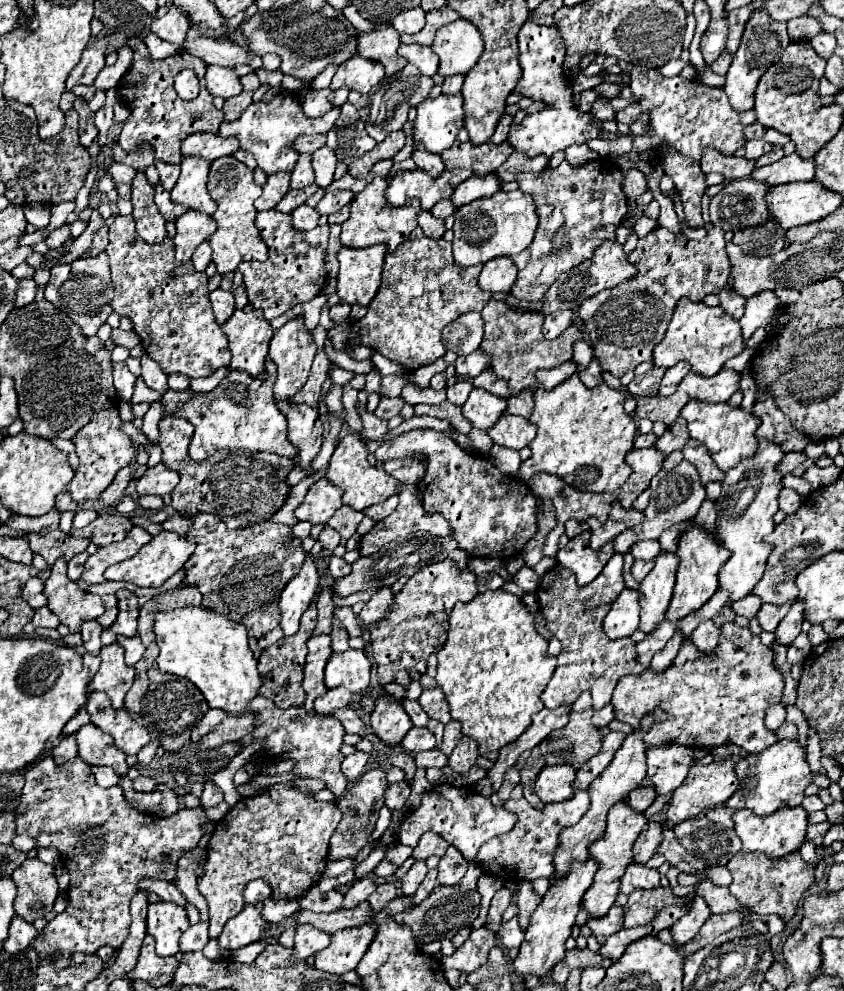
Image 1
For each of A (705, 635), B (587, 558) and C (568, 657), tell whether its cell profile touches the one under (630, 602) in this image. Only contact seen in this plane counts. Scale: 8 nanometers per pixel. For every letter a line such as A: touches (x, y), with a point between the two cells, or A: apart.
A: apart
B: apart
C: touches (605, 616)

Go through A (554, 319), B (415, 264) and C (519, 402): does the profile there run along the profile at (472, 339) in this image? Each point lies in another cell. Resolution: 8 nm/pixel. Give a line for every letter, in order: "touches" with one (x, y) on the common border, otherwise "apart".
A: apart
B: touches (472, 311)
C: apart

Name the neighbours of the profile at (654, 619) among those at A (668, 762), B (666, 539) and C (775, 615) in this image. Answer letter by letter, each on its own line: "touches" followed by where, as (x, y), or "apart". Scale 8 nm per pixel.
A: apart
B: touches (668, 551)
C: apart

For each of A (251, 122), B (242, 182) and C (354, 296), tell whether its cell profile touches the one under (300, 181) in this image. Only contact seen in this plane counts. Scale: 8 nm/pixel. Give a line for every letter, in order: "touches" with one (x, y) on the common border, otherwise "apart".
A: touches (296, 163)
B: apart
C: apart

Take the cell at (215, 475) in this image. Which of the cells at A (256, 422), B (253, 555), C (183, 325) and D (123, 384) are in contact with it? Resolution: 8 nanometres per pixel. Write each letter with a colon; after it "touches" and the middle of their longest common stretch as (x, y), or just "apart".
A: touches (224, 447)
B: touches (225, 522)
C: apart
D: apart

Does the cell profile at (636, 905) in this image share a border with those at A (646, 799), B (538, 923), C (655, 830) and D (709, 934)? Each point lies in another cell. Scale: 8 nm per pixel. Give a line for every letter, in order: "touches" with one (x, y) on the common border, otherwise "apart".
A: apart
B: apart
C: apart
D: apart

